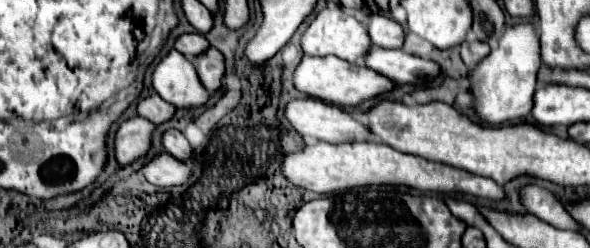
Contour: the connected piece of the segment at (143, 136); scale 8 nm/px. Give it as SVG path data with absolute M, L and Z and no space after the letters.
M144 117L124 119L118 125L116 137L114 137L114 155L120 165L126 165L140 155L146 155L150 147L150 133L154 131L154 125L146 121Z

